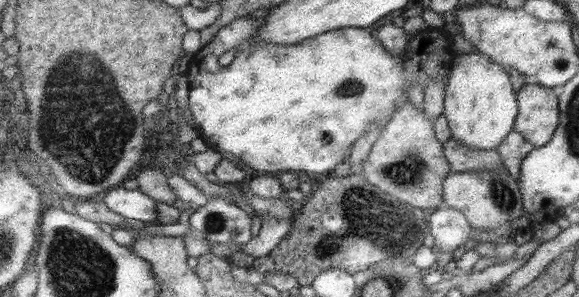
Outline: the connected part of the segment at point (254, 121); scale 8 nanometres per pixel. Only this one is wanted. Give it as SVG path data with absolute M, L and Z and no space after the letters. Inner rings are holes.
M249 16L241 17L237 21L233 21L231 25L227 25L220 32L215 41L202 47L202 49L193 57L188 70L188 76L191 83L191 108L199 126L201 128L202 139L206 142L209 148L219 150L228 157L234 158L243 163L246 167L256 169L258 175L264 173L277 173L277 171L305 171L308 175L321 175L323 173L331 172L337 169L343 159L347 157L347 153L351 151L351 147L379 123L379 126L386 127L392 118L396 117L401 105L407 99L407 92L418 83L425 91L430 86L442 82L449 84L451 77L456 67L457 52L453 49L453 37L443 28L435 27L434 29L428 28L426 31L419 33L417 36L412 37L406 51L400 56L395 56L385 49L385 47L373 37L371 31L365 29L343 28L325 33L317 37L305 39L303 43L297 45L279 45L279 43L267 44L263 39L257 37L259 28L267 22L266 18L256 18ZM239 46L239 53L235 57L236 61L230 66L223 68L220 60L226 51L231 48Z

